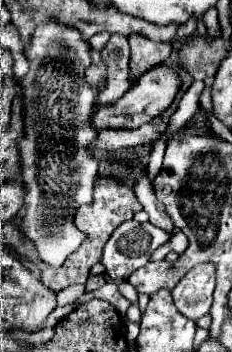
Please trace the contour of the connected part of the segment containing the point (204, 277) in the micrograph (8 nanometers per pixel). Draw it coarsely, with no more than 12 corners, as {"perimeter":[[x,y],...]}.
{"perimeter":[[212,265],[190,269],[172,289],[178,311],[198,321],[210,311]]}

